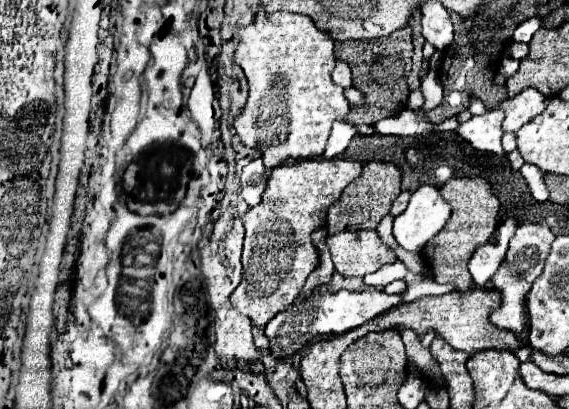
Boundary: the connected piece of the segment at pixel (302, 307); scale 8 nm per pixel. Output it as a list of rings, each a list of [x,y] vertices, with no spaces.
[[[367,288],[363,292],[313,292],[309,298],[303,298],[295,302],[291,308],[279,312],[269,324],[265,326],[265,334],[269,338],[269,350],[277,360],[283,360],[287,356],[293,356],[297,350],[301,350],[313,336],[321,334],[343,334],[349,332],[363,322],[399,306],[403,302],[403,294],[385,294],[375,288]]]

